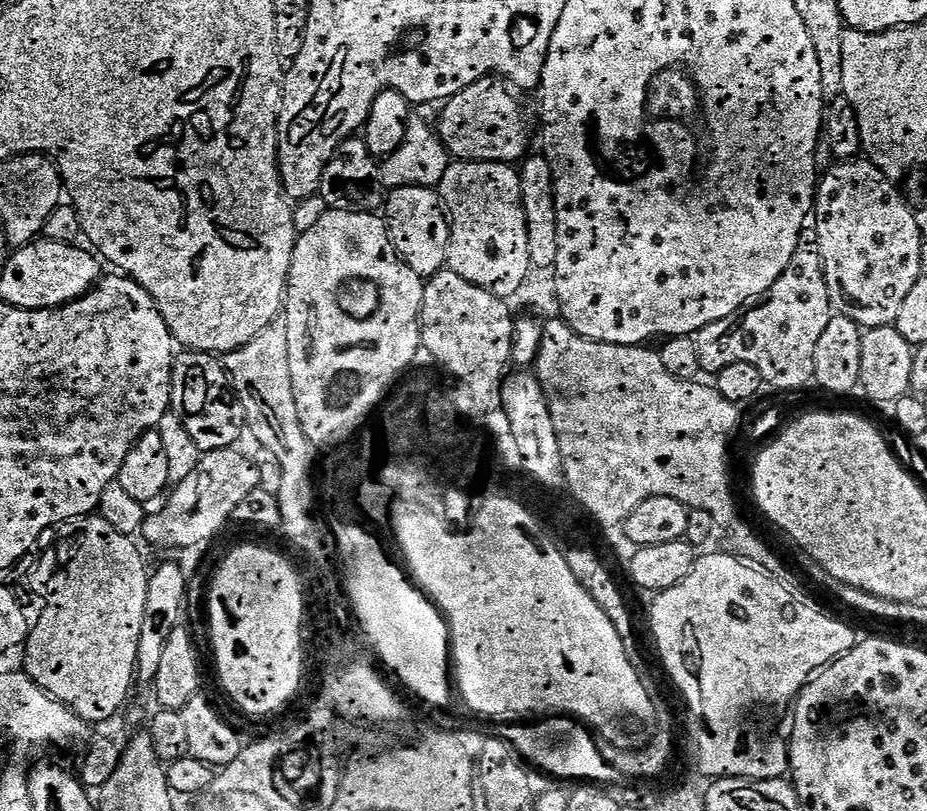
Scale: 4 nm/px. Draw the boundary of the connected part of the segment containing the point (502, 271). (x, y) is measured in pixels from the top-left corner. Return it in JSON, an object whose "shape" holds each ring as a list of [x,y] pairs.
{"shape":[[[489,160],[452,162],[448,165],[438,191],[452,222],[447,267],[482,290],[493,292],[501,298],[515,297],[523,280],[533,271],[519,171],[511,164],[495,164]]]}

